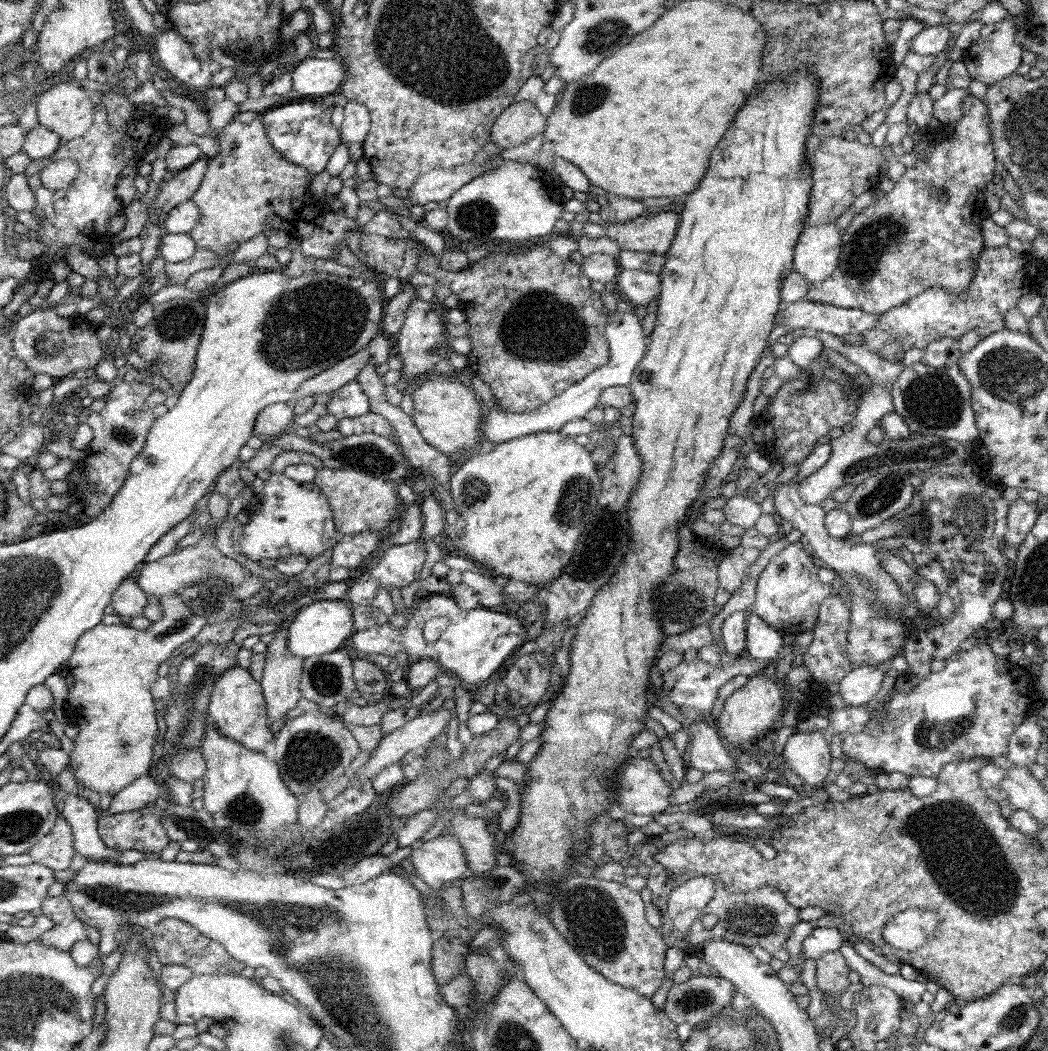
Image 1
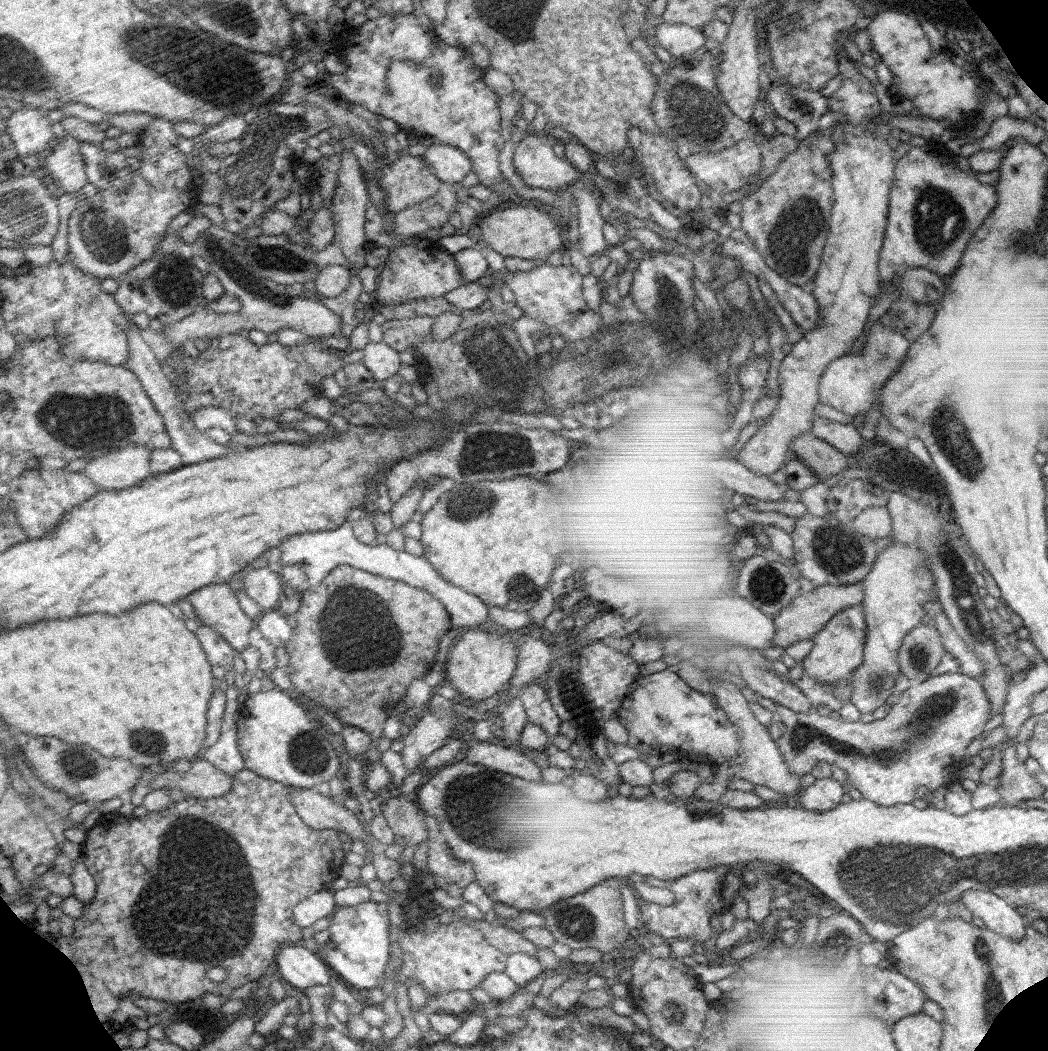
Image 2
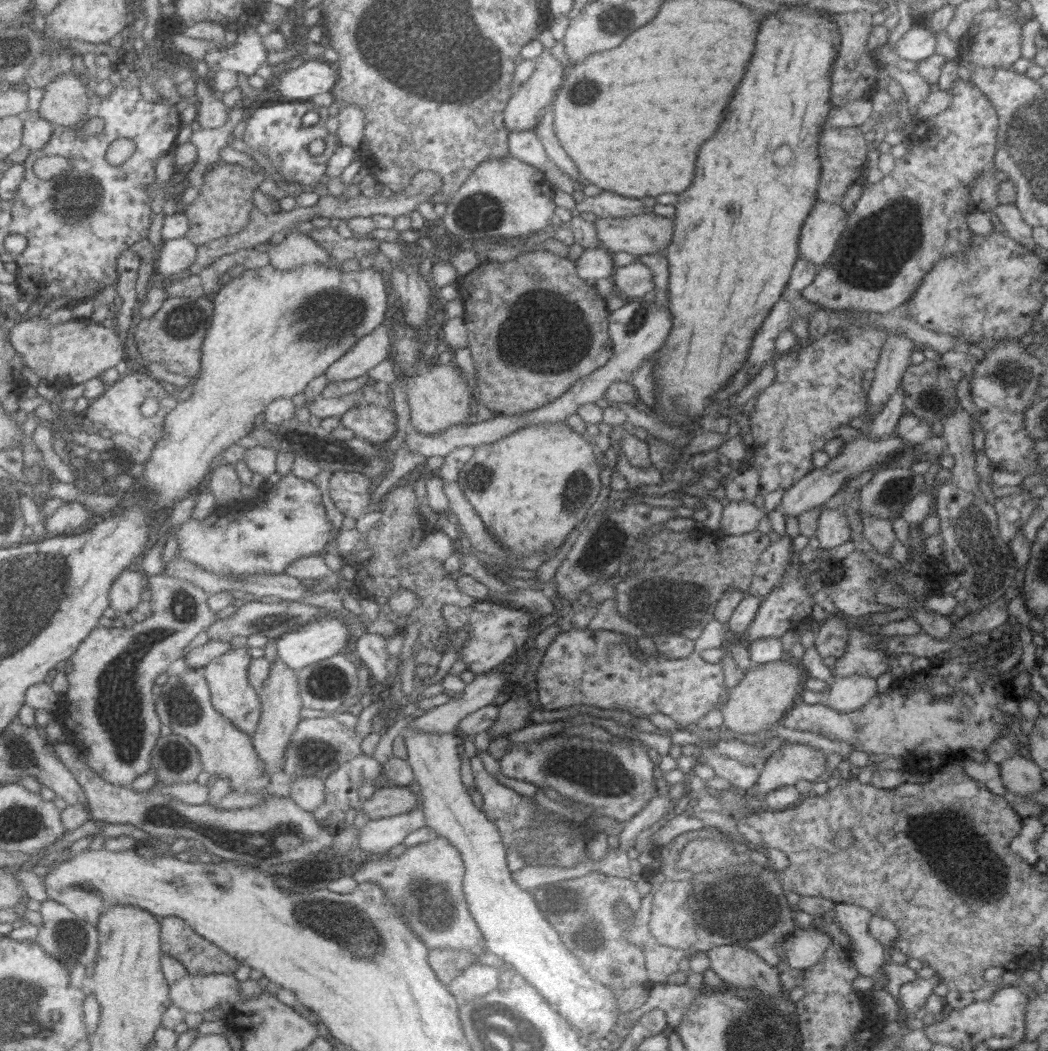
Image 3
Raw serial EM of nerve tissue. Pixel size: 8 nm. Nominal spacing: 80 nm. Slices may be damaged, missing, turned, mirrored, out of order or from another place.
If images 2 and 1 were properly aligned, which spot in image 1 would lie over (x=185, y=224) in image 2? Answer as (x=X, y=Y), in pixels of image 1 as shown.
(x=970, y=444)

